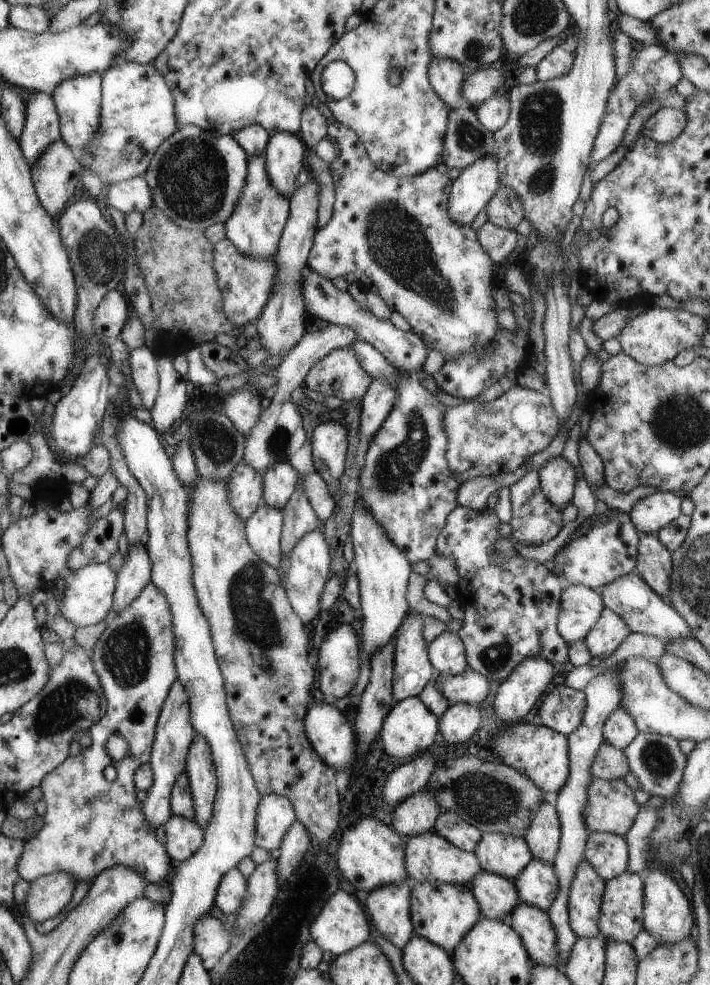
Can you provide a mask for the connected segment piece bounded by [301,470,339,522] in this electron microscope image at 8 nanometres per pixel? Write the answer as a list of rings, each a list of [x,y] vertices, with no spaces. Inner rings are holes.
[[[316,470],[308,473],[301,480],[301,483],[316,516],[318,516],[320,522],[325,521],[334,512],[336,500],[339,499],[335,491],[331,491],[327,487]]]

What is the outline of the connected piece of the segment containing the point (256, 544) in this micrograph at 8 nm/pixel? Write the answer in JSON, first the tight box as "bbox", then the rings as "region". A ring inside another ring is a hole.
{"bbox":[245,503,283,567],"region":[[[262,503],[250,518],[245,520],[245,533],[252,550],[270,566],[279,567],[283,512]]]}

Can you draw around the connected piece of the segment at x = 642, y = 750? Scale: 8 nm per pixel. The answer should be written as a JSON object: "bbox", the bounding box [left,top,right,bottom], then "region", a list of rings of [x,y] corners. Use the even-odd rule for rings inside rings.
{"bbox":[623,731,687,799],"region":[[[639,731],[636,738],[623,750],[629,770],[638,778],[639,788],[651,794],[651,797],[667,799],[673,797],[678,790],[687,763],[687,756],[680,751],[678,742],[670,735]]]}

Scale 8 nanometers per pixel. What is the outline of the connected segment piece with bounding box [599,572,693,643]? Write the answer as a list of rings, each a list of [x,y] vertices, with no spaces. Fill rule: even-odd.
[[[635,572],[628,573],[599,589],[604,606],[619,614],[628,624],[631,632],[656,636],[662,642],[675,641],[680,637],[693,637],[688,623],[676,612],[676,609],[668,604],[651,586],[646,584]]]

